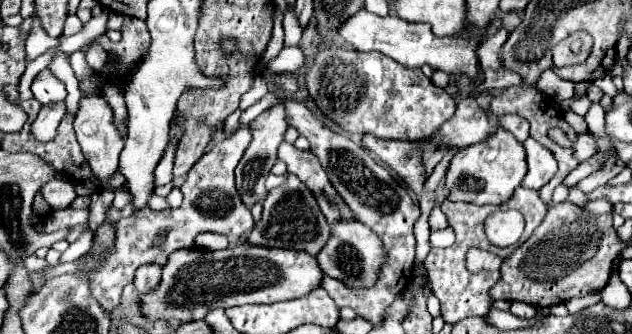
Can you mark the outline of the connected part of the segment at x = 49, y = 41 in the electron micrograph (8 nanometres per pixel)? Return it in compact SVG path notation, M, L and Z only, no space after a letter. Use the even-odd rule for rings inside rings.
M39 18L35 20L33 24L33 30L31 30L31 36L27 38L27 44L25 44L25 52L27 52L27 60L35 60L37 56L45 54L47 50L53 50L53 48L59 48L59 40L55 38L49 38L43 28L39 26Z

